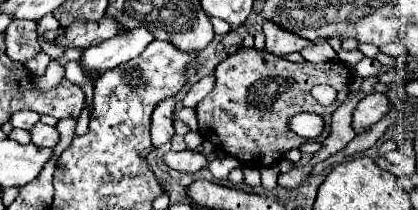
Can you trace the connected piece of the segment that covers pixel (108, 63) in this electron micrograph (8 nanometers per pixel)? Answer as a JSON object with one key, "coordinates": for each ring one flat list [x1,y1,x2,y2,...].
{"coordinates":[[141,27,115,35,113,39,107,39,91,49,85,49,79,59,79,67,85,73,103,73,137,57,151,41,153,37,147,35,147,29]]}

